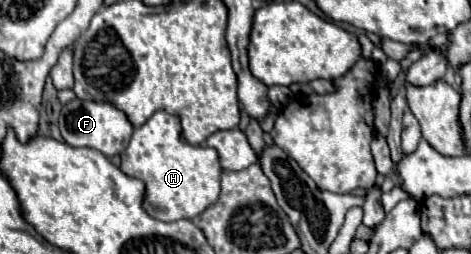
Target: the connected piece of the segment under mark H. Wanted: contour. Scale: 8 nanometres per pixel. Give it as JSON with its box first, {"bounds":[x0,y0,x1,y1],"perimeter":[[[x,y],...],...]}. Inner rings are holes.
{"bounds":[121,112,221,222],"perimeter":[[[155,112],[131,136],[127,150],[121,154],[121,172],[139,178],[145,184],[143,208],[149,216],[173,222],[181,218],[195,218],[219,198],[221,166],[217,152],[209,146],[185,144],[181,138],[181,124],[177,116]]]}

